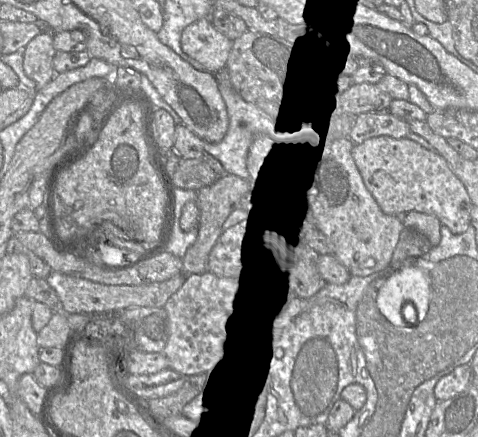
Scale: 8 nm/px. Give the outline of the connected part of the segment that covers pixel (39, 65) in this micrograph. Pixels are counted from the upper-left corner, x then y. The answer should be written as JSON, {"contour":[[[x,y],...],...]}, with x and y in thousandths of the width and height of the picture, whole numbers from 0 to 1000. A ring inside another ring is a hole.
{"contour":[[[86,73],[54,103],[48,160],[73,188],[75,201],[94,199],[115,174],[109,156],[115,121],[111,78],[105,73]]]}

